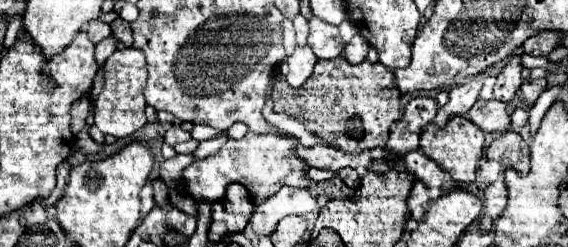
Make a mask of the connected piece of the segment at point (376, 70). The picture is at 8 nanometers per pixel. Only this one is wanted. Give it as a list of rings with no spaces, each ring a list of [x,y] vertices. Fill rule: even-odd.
[[[344,56],[332,60],[318,60],[312,76],[300,88],[292,88],[284,80],[276,82],[270,100],[274,104],[274,112],[284,112],[296,118],[324,144],[336,146],[344,152],[358,152],[374,146],[382,148],[388,140],[392,122],[396,122],[402,116],[400,92],[394,86],[394,72],[388,70],[384,64],[370,60],[350,64]],[[352,116],[360,116],[362,120],[362,138],[352,142],[348,150],[346,120]]]

